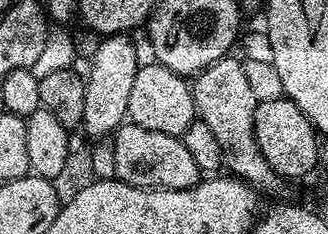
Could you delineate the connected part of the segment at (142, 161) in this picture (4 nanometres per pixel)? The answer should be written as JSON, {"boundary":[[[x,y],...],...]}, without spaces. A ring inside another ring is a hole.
{"boundary":[[[124,122],[115,129],[113,139],[115,174],[127,184],[138,188],[185,190],[192,188],[201,179],[198,166],[195,165],[189,150],[185,150],[182,139],[178,136],[157,134],[157,130],[145,130],[145,126]]]}

